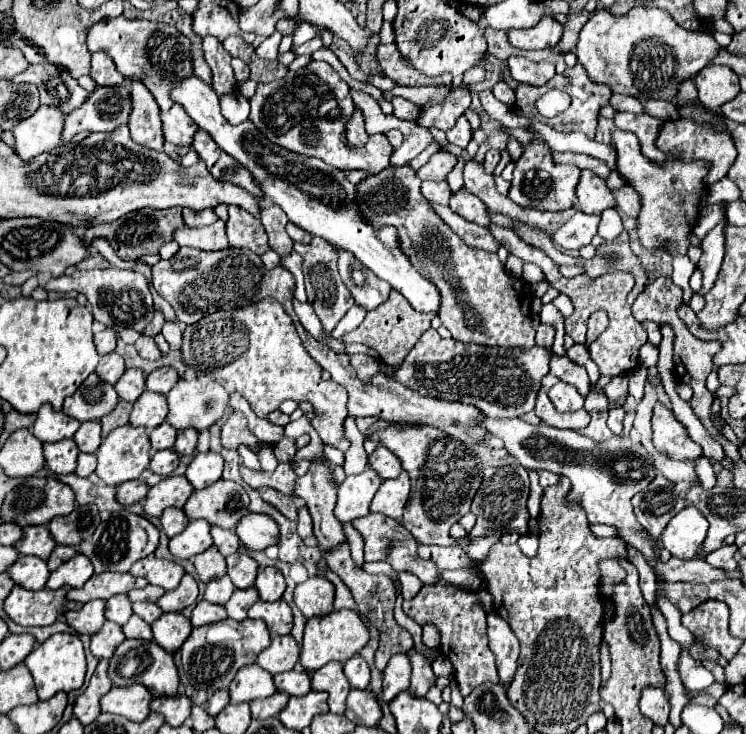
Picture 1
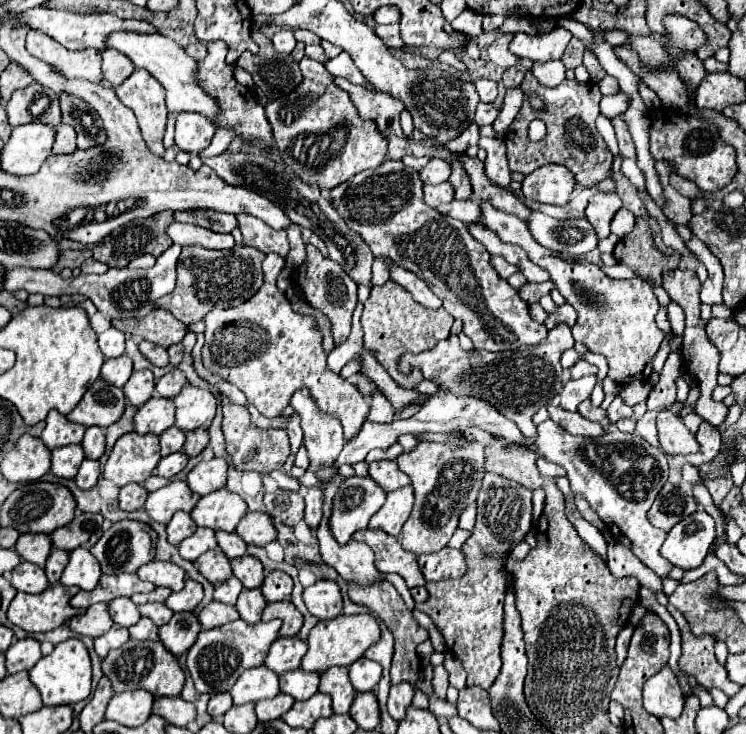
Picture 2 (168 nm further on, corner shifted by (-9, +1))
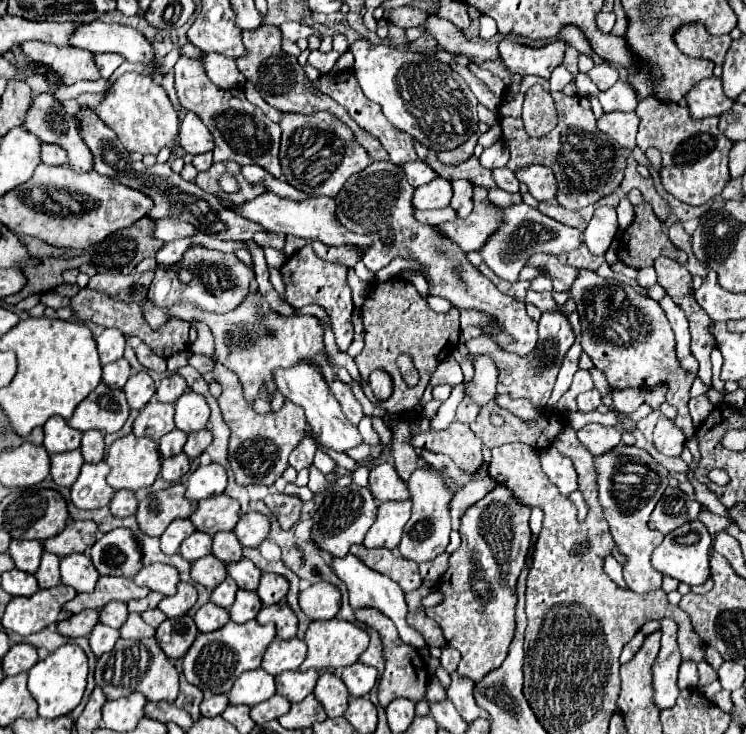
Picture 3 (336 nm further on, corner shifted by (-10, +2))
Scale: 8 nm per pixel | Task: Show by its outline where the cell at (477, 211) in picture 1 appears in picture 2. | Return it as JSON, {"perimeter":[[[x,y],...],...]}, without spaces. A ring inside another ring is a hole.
{"perimeter":[[[450,201],[448,205],[440,205],[436,207],[442,215],[450,215],[454,219],[464,221],[466,225],[476,223],[480,217],[480,205],[474,201]]]}

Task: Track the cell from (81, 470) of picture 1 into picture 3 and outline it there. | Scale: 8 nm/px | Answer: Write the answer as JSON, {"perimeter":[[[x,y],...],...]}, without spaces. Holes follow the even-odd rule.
{"perimeter":[[[105,462],[83,464],[79,478],[71,486],[71,502],[83,510],[107,506],[111,500],[111,486],[105,480],[107,474],[109,466]]]}

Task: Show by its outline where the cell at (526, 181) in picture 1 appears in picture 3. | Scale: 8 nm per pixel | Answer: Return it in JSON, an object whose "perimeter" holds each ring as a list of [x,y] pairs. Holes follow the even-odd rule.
{"perimeter":[[[533,164],[533,166],[527,166],[527,168],[519,170],[515,176],[517,176],[519,182],[523,182],[529,188],[529,194],[537,202],[555,200],[557,180],[555,180],[551,168],[541,166],[541,164]]]}

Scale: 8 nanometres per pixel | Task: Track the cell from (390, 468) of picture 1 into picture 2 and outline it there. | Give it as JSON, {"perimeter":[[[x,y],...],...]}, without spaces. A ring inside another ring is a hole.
{"perimeter":[[[376,461],[376,463],[370,463],[368,475],[370,475],[386,493],[410,485],[410,479],[406,477],[406,473],[402,473],[402,471],[398,469],[396,461]]]}

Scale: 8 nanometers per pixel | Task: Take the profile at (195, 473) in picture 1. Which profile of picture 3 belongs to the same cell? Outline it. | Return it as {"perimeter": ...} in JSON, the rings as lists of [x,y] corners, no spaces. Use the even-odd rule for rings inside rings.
{"perimeter":[[[221,464],[199,466],[187,480],[187,498],[189,500],[203,500],[209,496],[217,496],[227,486],[227,472]]]}

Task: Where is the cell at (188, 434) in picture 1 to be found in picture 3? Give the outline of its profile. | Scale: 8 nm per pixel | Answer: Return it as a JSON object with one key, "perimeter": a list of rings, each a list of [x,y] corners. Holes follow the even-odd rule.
{"perimeter":[[[199,430],[199,432],[191,432],[187,436],[187,442],[185,442],[185,448],[183,452],[193,460],[197,456],[201,456],[201,452],[211,444],[211,432],[209,430]]]}

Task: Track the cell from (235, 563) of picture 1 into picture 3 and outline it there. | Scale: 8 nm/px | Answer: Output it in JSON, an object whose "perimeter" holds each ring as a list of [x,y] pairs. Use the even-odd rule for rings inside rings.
{"perimeter":[[[241,558],[239,562],[227,564],[227,574],[243,590],[257,590],[259,580],[261,580],[261,570],[249,558]]]}

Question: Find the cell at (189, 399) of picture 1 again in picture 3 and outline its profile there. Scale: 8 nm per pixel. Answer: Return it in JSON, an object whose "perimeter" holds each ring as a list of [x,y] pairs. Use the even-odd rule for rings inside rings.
{"perimeter":[[[187,390],[177,402],[175,402],[175,426],[187,434],[203,430],[209,420],[209,406],[205,398],[197,392]]]}

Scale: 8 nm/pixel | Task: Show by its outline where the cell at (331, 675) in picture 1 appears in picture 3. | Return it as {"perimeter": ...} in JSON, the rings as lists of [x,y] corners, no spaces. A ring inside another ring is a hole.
{"perimeter":[[[325,672],[325,674],[319,676],[313,694],[323,704],[329,718],[343,716],[343,712],[347,710],[347,700],[349,700],[347,686],[333,672]]]}

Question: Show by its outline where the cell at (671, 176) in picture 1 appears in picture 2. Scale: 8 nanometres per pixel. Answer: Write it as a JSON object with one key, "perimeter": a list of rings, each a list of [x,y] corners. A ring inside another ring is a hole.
{"perimeter":[[[622,115],[614,117],[612,119],[614,123],[614,129],[616,129],[616,141],[618,141],[618,147],[620,147],[620,153],[626,157],[634,157],[636,155],[636,149],[634,149],[634,143],[632,143],[632,137],[630,137],[630,131],[626,127],[626,121]]]}

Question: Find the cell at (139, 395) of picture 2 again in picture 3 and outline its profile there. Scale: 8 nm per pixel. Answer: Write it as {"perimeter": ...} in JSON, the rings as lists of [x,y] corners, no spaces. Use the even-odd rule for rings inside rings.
{"perimeter":[[[137,372],[127,380],[127,384],[123,386],[123,392],[127,396],[129,406],[135,410],[141,410],[155,394],[155,382],[147,372]]]}

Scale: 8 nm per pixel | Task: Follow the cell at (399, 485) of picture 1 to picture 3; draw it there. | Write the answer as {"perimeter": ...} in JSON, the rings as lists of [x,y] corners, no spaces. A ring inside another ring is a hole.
{"perimeter":[[[393,500],[393,502],[383,502],[379,504],[377,510],[377,520],[369,528],[365,536],[365,546],[367,548],[397,548],[403,526],[407,524],[411,516],[411,500]]]}

